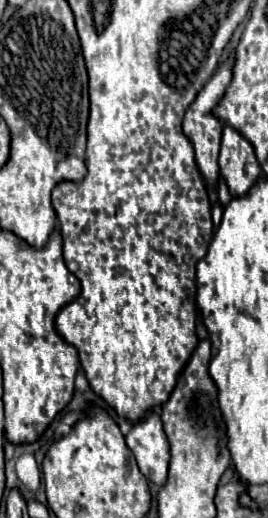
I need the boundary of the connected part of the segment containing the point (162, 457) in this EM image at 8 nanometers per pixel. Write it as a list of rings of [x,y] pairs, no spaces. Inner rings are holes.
[[[150,412],[126,436],[126,444],[132,450],[140,472],[154,484],[162,486],[168,478],[168,440],[162,430],[160,416]]]

